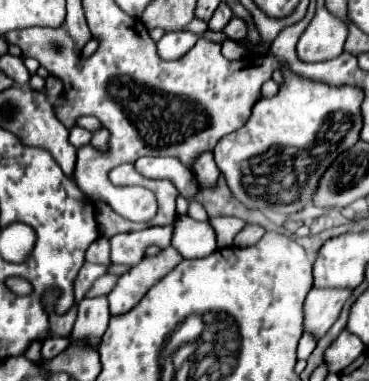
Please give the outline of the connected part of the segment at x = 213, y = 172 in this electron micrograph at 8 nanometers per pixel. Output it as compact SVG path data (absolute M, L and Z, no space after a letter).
M205 152L195 162L195 178L201 184L201 188L213 188L217 184L217 180L219 180L219 168L215 168L211 152Z

